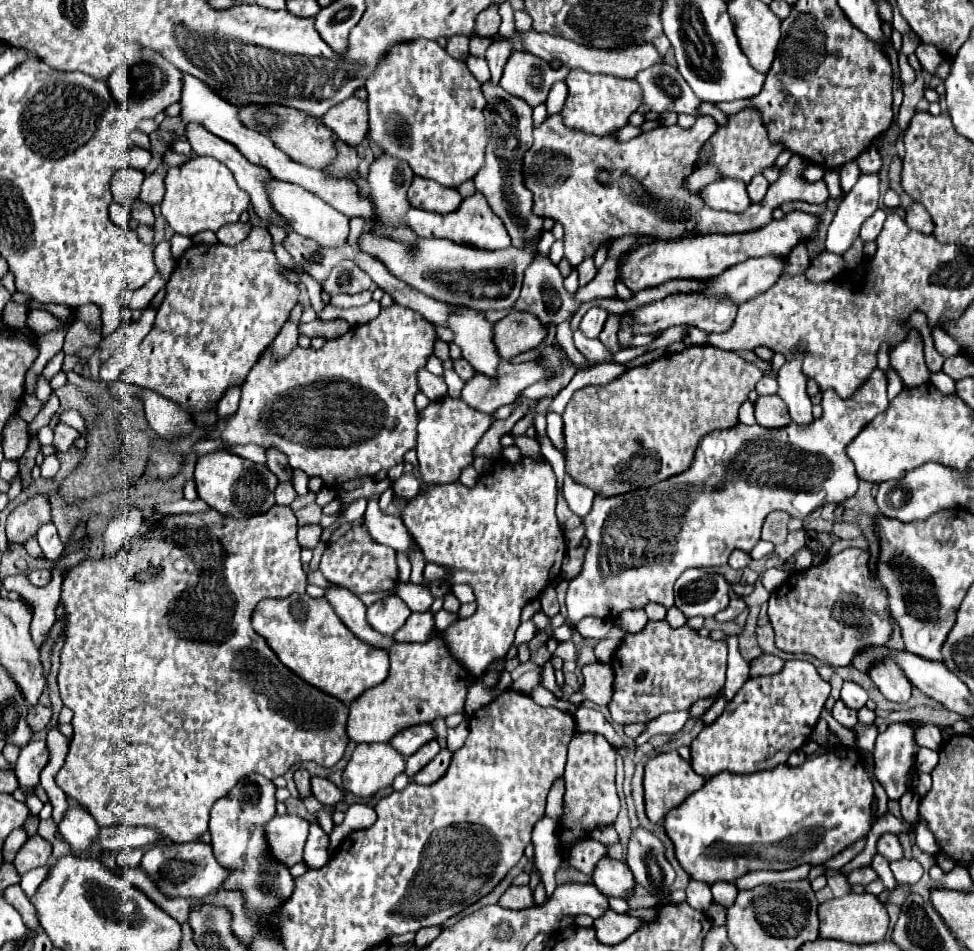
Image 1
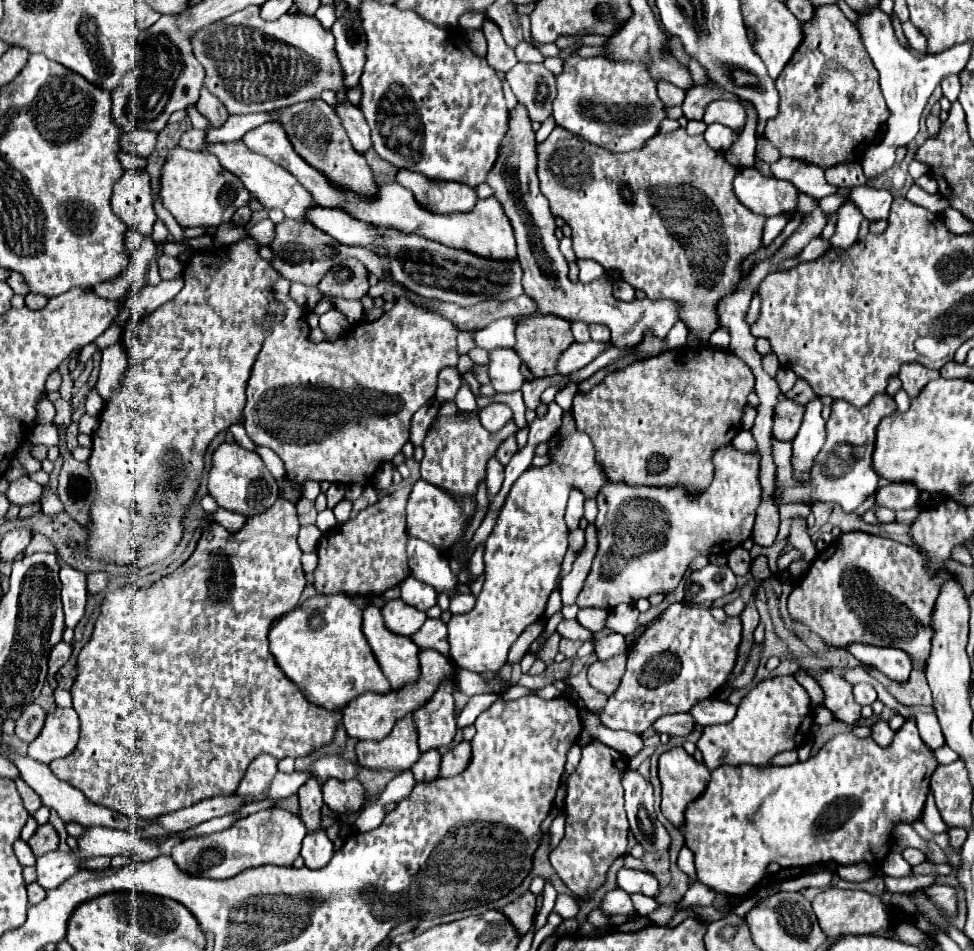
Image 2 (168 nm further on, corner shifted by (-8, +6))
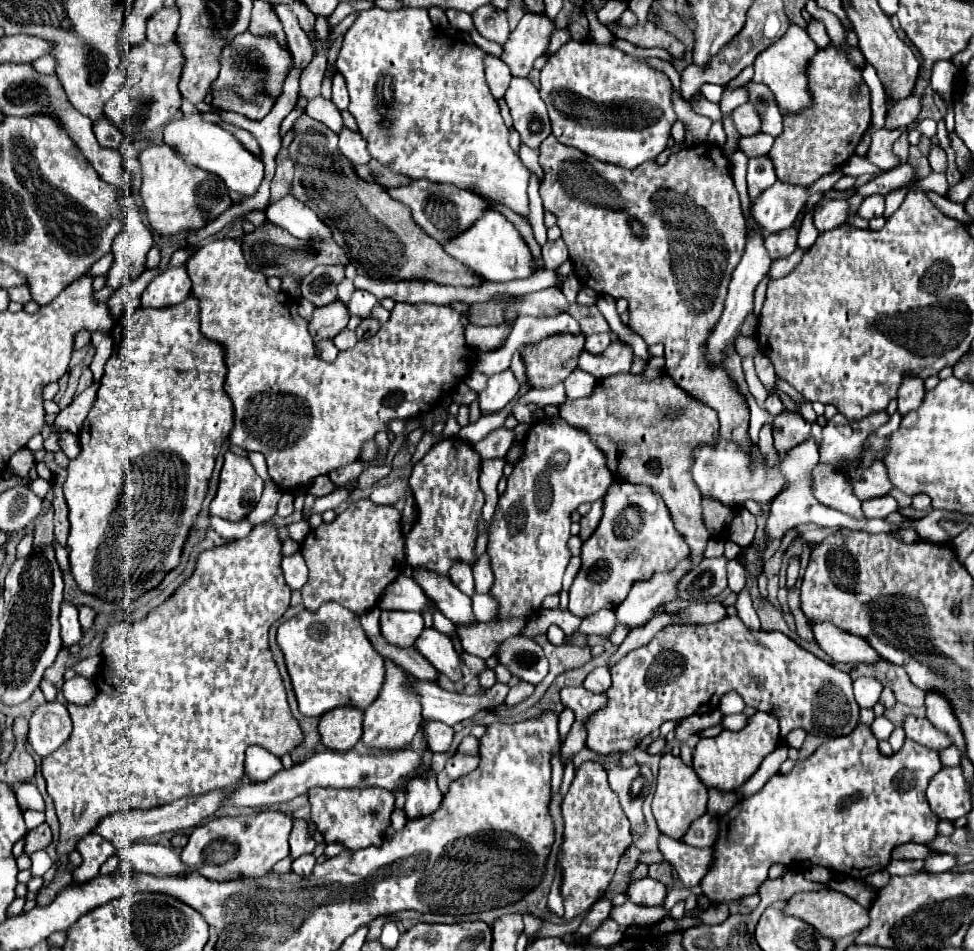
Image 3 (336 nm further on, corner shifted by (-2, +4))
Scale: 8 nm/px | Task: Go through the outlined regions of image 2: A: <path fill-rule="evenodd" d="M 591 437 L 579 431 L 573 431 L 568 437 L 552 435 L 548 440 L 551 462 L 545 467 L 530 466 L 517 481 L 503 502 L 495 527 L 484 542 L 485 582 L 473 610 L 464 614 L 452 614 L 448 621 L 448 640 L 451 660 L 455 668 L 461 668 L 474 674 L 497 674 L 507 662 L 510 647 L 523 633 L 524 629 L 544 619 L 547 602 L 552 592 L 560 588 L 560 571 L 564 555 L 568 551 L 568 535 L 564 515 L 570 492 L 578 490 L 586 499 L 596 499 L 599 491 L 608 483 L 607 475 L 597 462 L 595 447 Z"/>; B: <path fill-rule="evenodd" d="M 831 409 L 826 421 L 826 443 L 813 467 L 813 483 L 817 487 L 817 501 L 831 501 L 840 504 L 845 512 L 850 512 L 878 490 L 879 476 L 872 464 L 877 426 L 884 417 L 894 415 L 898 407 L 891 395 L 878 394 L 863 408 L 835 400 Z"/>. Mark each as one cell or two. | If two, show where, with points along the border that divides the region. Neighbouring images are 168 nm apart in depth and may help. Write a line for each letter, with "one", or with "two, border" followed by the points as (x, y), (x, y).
A: one
B: one

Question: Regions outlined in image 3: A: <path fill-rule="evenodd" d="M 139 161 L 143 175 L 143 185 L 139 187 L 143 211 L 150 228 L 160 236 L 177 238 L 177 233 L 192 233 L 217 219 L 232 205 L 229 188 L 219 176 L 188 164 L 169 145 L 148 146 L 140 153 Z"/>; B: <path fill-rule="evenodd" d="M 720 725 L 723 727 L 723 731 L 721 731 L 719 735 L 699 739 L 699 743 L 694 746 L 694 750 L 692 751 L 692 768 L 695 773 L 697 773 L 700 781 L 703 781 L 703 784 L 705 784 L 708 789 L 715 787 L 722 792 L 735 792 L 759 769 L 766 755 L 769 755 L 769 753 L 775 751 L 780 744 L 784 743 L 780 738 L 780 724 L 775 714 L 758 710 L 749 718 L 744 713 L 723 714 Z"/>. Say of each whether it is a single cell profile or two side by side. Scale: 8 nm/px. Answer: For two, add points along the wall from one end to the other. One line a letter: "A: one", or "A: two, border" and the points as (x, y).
A: one
B: two, border (748, 718), (739, 730), (723, 729)

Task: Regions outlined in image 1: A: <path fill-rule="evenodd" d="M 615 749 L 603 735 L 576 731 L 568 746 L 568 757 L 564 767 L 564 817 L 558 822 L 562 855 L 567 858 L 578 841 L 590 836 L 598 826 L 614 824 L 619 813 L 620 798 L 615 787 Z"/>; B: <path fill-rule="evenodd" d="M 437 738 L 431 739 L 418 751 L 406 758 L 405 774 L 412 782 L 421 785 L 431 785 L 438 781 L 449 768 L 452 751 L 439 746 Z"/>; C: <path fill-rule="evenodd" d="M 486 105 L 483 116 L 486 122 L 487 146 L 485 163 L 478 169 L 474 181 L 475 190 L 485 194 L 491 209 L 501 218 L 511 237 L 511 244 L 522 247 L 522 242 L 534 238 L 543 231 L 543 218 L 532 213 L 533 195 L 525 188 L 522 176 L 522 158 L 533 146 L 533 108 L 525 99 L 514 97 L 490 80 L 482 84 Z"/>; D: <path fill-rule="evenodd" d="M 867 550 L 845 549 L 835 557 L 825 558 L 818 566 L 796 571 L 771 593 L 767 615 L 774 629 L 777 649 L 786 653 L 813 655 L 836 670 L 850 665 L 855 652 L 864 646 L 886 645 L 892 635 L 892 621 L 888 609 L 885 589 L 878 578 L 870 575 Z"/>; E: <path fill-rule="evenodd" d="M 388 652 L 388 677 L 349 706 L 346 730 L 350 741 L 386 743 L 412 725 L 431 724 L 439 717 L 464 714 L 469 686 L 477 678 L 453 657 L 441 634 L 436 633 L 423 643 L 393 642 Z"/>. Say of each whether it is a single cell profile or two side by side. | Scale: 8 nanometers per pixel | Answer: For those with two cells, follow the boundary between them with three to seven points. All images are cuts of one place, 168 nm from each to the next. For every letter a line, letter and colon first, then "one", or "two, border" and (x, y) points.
A: one
B: two, border (441, 748), (427, 763), (412, 778)
C: one
D: one
E: one

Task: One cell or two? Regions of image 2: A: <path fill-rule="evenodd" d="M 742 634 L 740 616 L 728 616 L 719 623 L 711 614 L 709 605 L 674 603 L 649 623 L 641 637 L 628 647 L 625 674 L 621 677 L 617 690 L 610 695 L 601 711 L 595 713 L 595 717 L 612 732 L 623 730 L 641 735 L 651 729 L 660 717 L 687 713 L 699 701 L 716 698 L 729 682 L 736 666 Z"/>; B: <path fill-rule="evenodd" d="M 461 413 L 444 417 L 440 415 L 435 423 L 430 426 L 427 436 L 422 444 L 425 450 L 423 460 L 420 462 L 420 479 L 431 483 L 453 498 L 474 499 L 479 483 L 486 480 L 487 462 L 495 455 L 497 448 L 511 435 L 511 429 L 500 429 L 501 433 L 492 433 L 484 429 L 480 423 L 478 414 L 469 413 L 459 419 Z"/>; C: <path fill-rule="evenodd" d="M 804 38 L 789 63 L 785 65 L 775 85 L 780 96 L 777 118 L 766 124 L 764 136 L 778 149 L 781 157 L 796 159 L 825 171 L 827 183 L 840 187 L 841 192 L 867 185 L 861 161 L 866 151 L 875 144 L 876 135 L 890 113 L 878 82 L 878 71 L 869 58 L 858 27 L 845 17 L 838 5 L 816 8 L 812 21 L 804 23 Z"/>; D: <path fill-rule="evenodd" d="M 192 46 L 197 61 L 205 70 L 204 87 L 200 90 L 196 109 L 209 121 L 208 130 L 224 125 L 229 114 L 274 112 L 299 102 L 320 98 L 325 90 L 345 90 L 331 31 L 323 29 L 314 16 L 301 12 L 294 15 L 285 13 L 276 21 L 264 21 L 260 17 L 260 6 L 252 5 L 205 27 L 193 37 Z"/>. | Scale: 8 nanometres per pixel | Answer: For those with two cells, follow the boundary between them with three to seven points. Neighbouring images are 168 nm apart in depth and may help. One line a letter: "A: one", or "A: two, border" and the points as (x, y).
A: one
B: one
C: two, border (859, 162), (841, 162), (838, 165), (830, 166), (825, 171)
D: two, border (204, 85), (220, 100), (229, 113)

